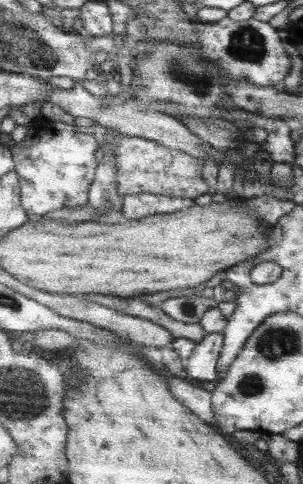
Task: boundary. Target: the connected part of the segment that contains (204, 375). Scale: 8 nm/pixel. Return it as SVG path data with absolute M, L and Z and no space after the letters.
M222 333L206 334L195 343L186 358L185 374L195 380L211 382L216 378L216 360L222 347Z

